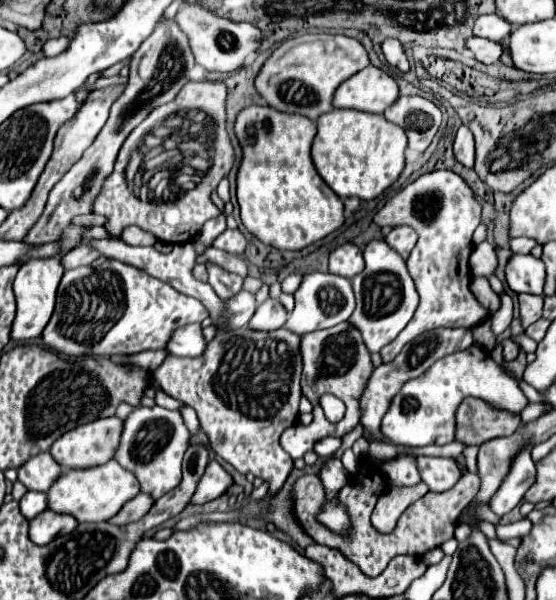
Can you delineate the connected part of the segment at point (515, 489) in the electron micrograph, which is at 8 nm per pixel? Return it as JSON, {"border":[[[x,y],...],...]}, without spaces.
{"border":[[[524,449],[520,457],[512,463],[512,473],[508,473],[508,479],[504,479],[504,485],[494,493],[490,501],[490,509],[502,517],[510,513],[520,501],[524,499],[524,493],[530,489],[530,485],[536,481],[536,465],[530,457],[530,449]]]}

